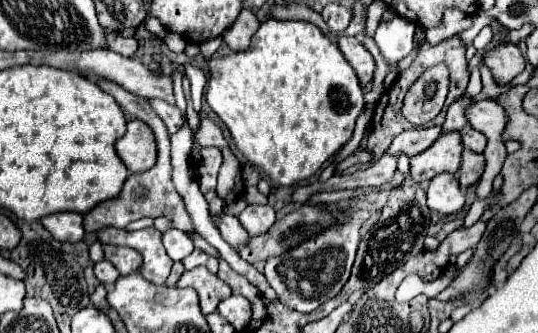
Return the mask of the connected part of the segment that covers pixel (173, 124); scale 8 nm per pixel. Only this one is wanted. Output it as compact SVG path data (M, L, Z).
M149 100L149 102L151 102L151 106L153 106L153 110L161 116L170 136L175 134L181 126L185 126L187 116L185 116L185 112L181 112L177 106L167 104L167 102L163 102L163 100Z

